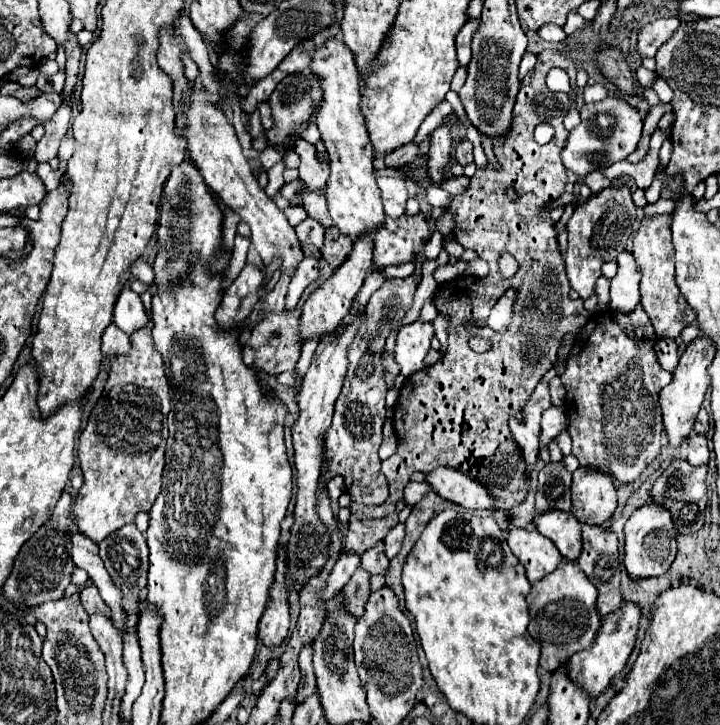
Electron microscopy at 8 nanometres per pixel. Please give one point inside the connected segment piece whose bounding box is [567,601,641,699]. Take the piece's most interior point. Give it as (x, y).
(592, 669)

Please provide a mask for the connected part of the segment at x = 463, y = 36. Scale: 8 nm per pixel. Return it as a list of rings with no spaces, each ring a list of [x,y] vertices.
[[[479,19],[467,21],[465,27],[457,35],[457,57],[459,57],[461,65],[467,65],[471,59],[471,37],[473,37],[473,31],[477,31],[477,21]]]

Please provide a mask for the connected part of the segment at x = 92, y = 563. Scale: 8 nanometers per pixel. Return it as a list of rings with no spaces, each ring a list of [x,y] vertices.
[[[73,531],[73,563],[89,573],[95,587],[99,589],[103,601],[111,609],[111,621],[119,631],[125,631],[125,611],[121,611],[121,587],[113,587],[113,579],[109,579],[105,565],[99,557],[99,545],[95,545],[91,539],[85,539],[79,531]]]

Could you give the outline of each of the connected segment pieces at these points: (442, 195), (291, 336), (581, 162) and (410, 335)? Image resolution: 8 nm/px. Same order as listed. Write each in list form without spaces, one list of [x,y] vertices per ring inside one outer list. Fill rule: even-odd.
[[[432,185],[427,189],[426,196],[428,203],[432,207],[439,207],[442,209],[446,209],[449,206],[453,197],[450,193],[436,185]]]
[[[321,257],[319,259],[319,277],[317,277],[317,281],[313,281],[303,291],[303,295],[301,295],[299,303],[295,305],[295,309],[283,309],[279,313],[273,311],[273,315],[267,315],[265,319],[261,319],[255,325],[251,337],[249,337],[247,345],[245,345],[245,351],[243,351],[247,365],[255,365],[255,367],[259,367],[261,371],[265,371],[269,375],[279,375],[283,371],[293,371],[295,369],[295,363],[299,361],[299,355],[301,355],[301,343],[297,343],[297,335],[301,335],[301,325],[299,325],[301,323],[301,307],[303,307],[305,299],[311,295],[311,291],[317,289],[323,283],[323,279],[327,279],[331,273],[333,273],[333,269]]]
[[[607,97],[607,99],[597,101],[597,103],[587,103],[581,109],[581,125],[571,131],[571,135],[567,139],[567,145],[565,145],[563,153],[561,153],[563,165],[569,171],[573,171],[575,175],[579,175],[579,177],[583,177],[589,171],[603,171],[609,165],[613,165],[615,161],[627,159],[627,155],[631,155],[637,149],[641,133],[643,133],[643,117],[627,99]],[[599,113],[613,115],[615,121],[617,121],[617,125],[615,125],[615,129],[611,131],[609,137],[605,137],[603,131],[597,125],[597,115]]]
[[[417,319],[415,323],[403,325],[397,333],[395,359],[401,365],[401,375],[409,377],[425,369],[425,357],[431,349],[431,339],[435,337],[433,323]]]

